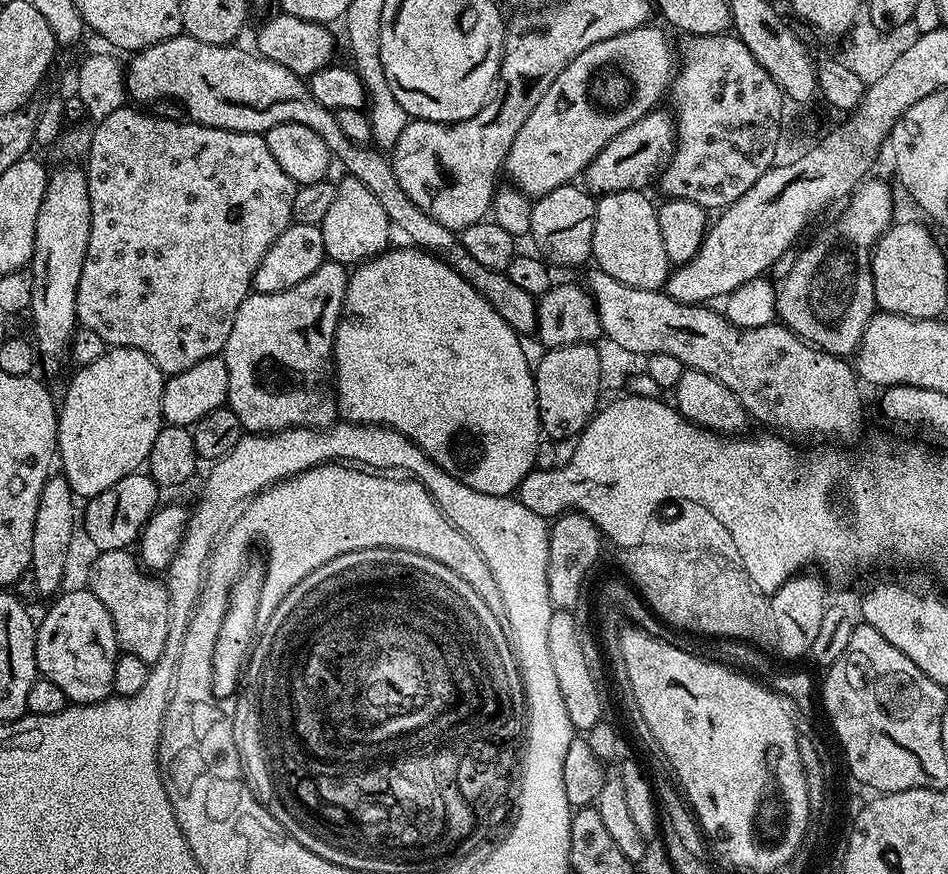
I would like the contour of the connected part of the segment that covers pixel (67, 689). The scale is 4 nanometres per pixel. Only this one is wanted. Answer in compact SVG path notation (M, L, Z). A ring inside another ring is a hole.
M81 586L73 592L61 591L51 601L48 613L39 617L36 626L36 670L43 679L62 686L62 694L72 704L97 704L113 695L112 683L114 682L114 666L118 655L118 645L114 634L114 622L98 602L98 598L87 587Z

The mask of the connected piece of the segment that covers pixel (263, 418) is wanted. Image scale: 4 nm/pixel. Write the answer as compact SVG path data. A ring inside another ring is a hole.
M325 259L322 266L318 266L318 270L314 270L314 274L310 274L310 278L306 278L302 282L298 282L298 286L290 286L290 290L282 290L274 294L266 294L265 292L253 291L242 302L242 306L238 306L238 314L234 318L234 326L230 330L230 338L224 343L223 358L226 362L226 368L230 374L230 390L228 391L227 407L234 410L234 414L238 414L238 422L242 422L245 433L248 434L263 434L265 432L280 432L284 428L331 428L338 420L338 409L336 407L336 385L334 383L334 361L332 358L332 343L336 337L336 327L340 321L340 311L344 308L344 295L346 294L346 286L348 285L348 277L350 275L349 269L343 264L334 262L333 260Z

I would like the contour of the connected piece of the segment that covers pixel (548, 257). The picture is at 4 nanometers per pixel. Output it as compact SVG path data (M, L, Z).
M575 183L564 184L550 190L550 194L539 197L533 203L530 226L531 239L536 239L539 255L549 265L589 263L594 238L596 200L593 193Z

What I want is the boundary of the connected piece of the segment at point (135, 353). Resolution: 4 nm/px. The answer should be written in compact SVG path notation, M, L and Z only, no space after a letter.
M109 347L102 358L94 358L94 362L75 370L64 392L64 404L62 400L58 408L56 450L59 467L60 464L64 467L62 474L70 482L73 493L80 498L91 498L147 465L150 446L154 446L154 438L158 438L165 423L162 398L166 376L145 352L133 348Z

